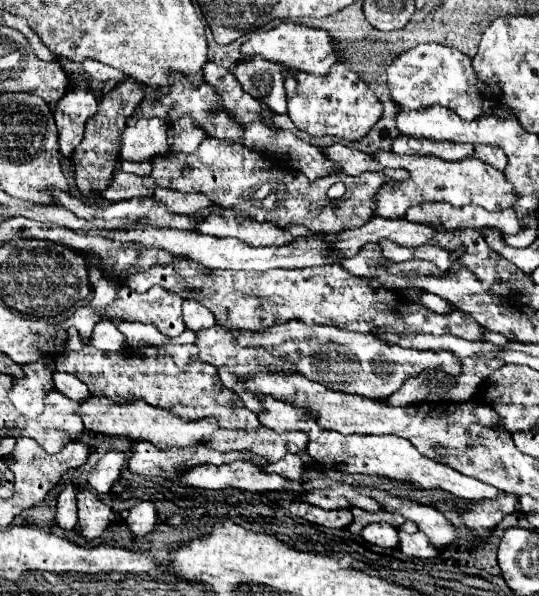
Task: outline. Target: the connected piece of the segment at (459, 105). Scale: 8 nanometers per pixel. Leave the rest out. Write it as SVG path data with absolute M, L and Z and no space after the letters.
M419 44L401 52L393 64L387 66L387 86L391 98L405 110L419 110L431 104L441 104L451 108L463 120L475 120L485 114L493 114L499 102L491 94L485 94L485 86L477 80L471 58L459 50L441 46L441 44Z

